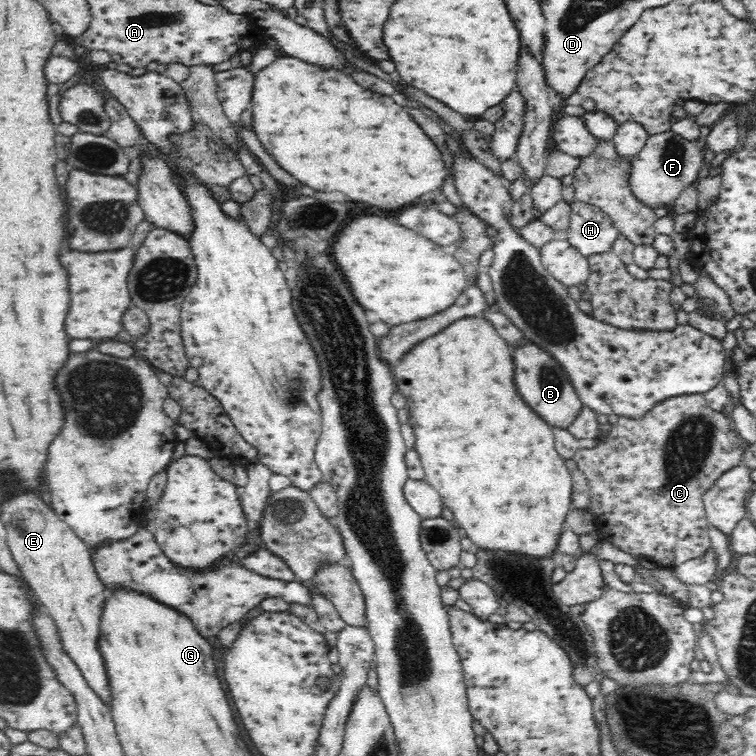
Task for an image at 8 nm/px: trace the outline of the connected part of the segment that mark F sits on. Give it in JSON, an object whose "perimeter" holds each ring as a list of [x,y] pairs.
{"perimeter":[[[673,131],[649,134],[640,152],[633,154],[630,161],[630,189],[650,208],[666,206],[671,209],[682,190],[698,180],[699,170],[703,165],[697,143],[682,138]]]}

